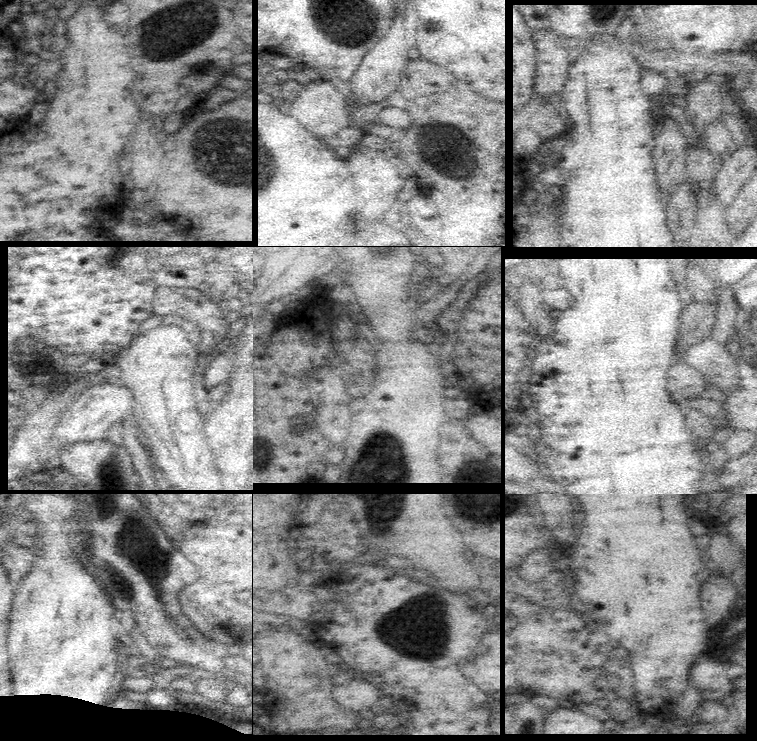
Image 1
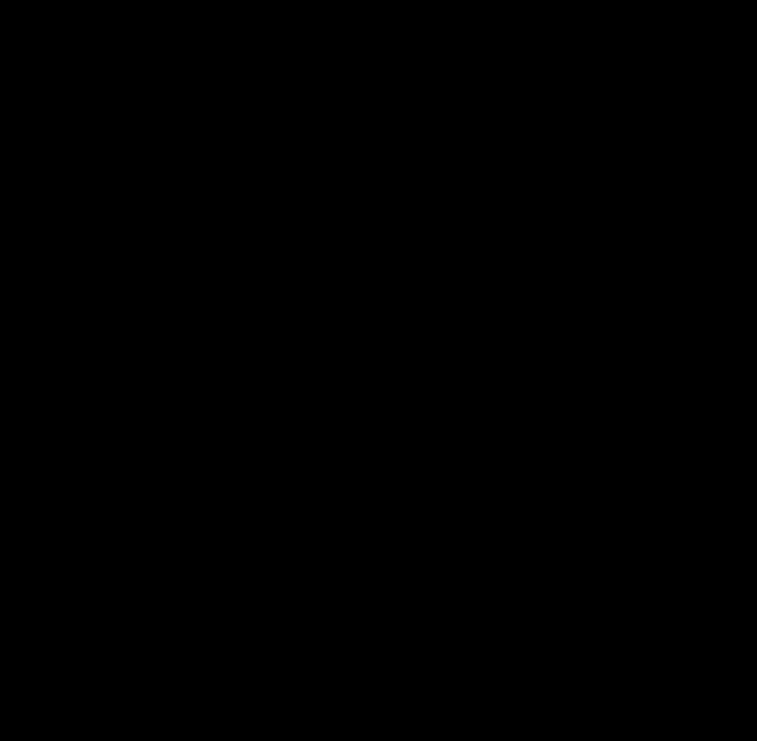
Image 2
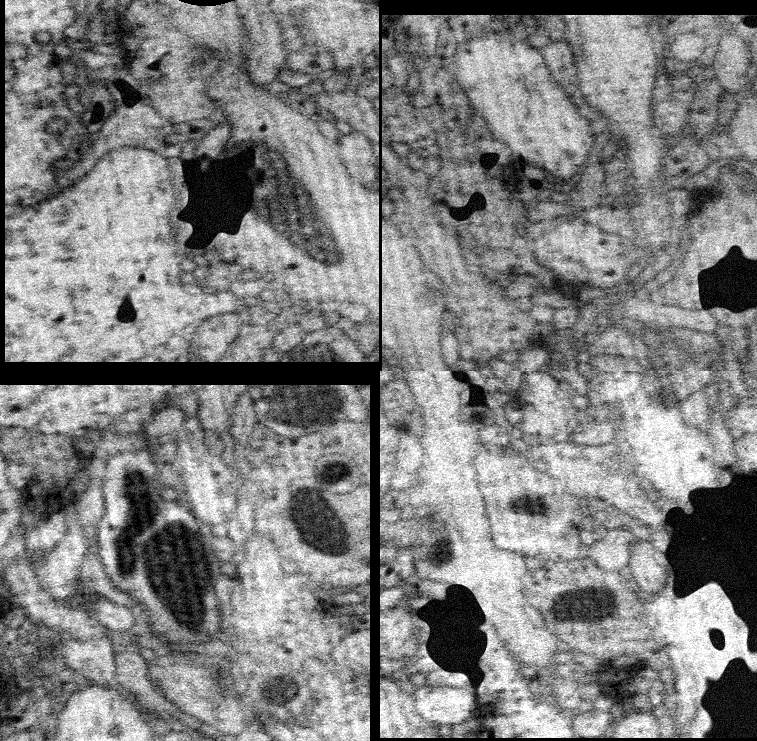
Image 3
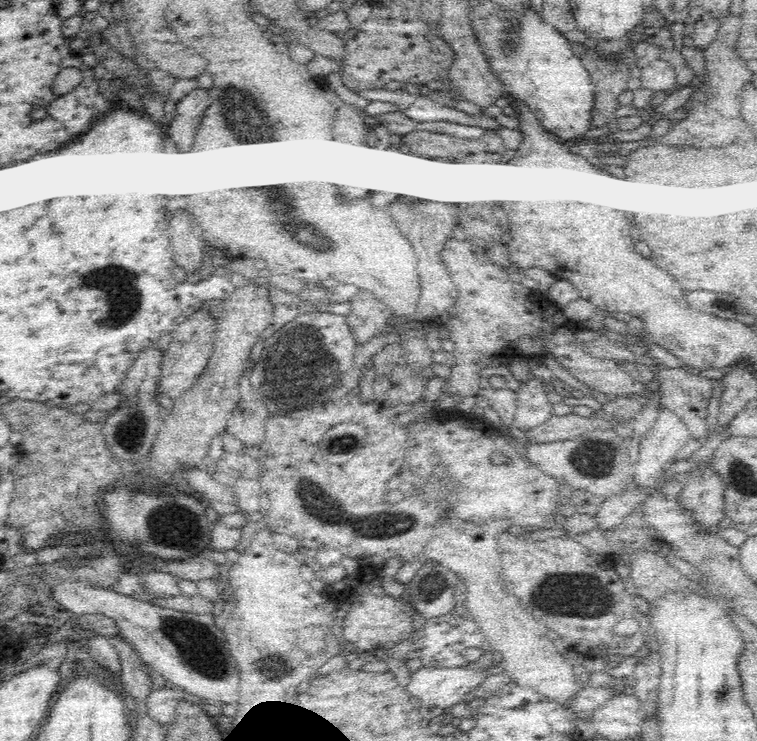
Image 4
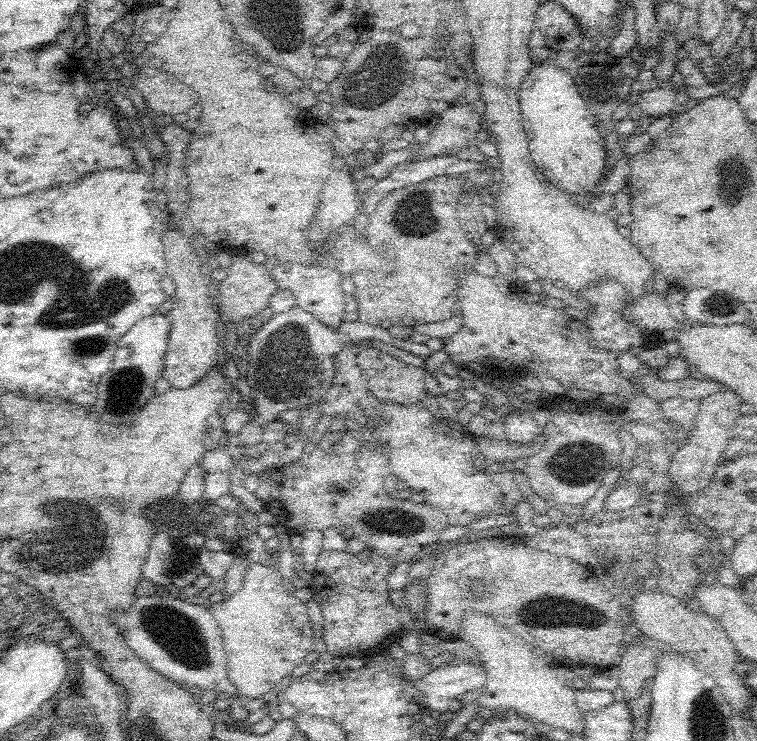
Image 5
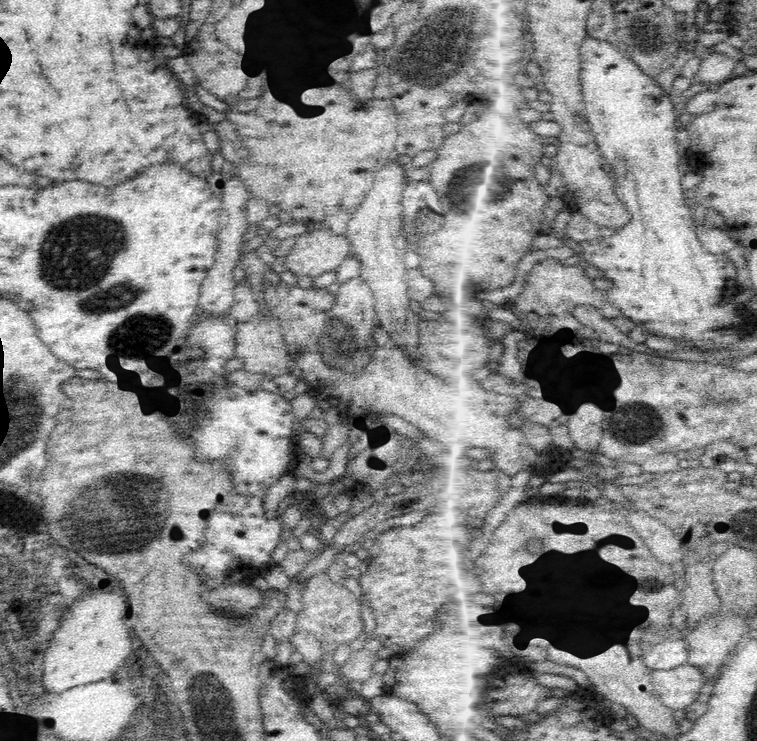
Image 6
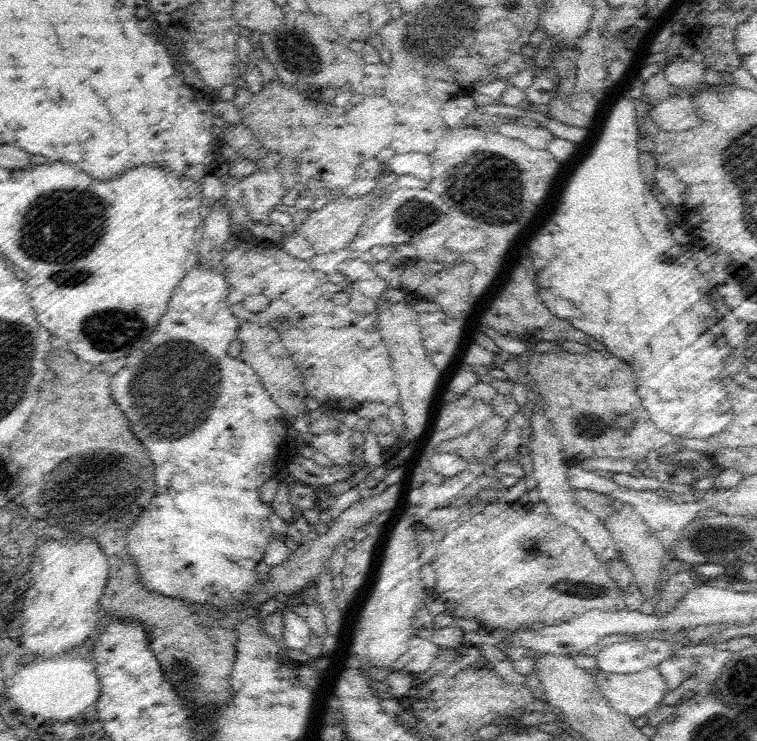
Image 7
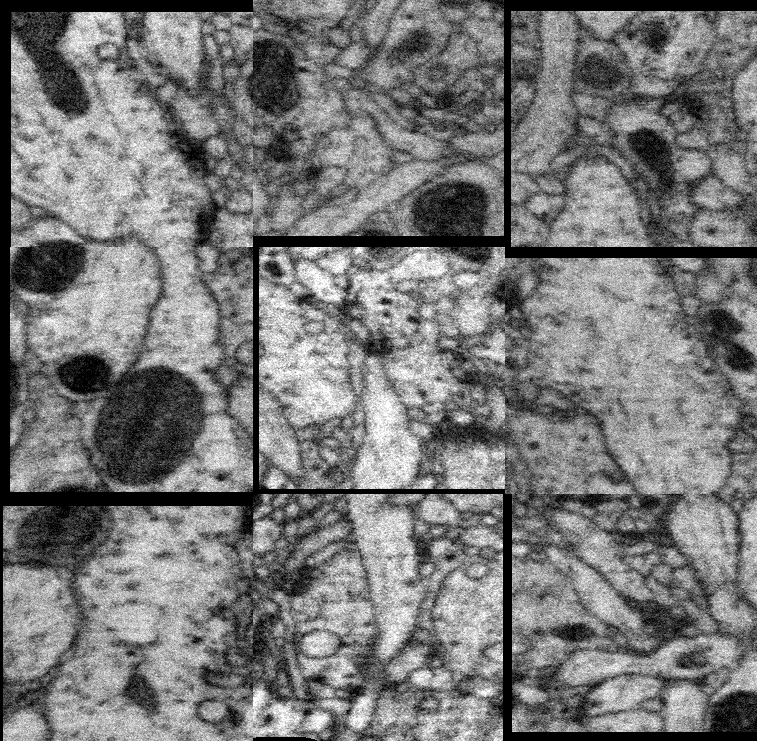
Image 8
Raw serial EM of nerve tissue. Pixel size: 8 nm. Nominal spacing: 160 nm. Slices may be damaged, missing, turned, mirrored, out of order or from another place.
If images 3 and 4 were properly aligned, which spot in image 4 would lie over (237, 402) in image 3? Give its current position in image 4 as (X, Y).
(240, 377)

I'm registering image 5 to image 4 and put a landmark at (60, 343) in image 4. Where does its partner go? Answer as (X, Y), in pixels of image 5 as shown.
(55, 336)

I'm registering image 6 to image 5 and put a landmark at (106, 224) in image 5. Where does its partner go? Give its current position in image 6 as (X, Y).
(169, 207)

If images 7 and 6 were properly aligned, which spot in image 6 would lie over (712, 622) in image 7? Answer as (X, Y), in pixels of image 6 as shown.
(755, 608)

